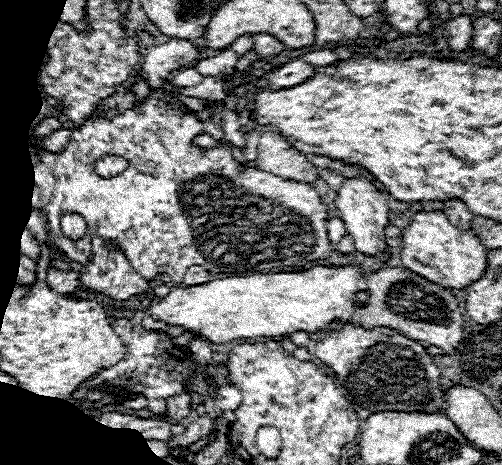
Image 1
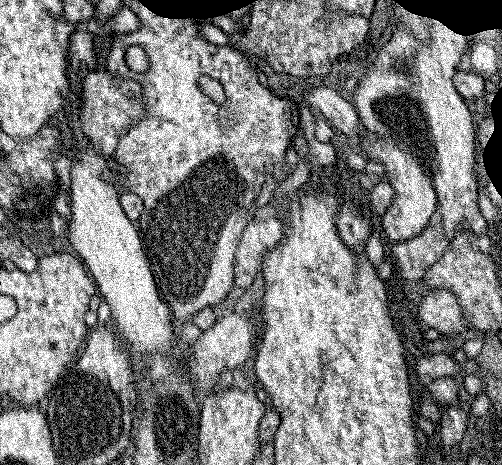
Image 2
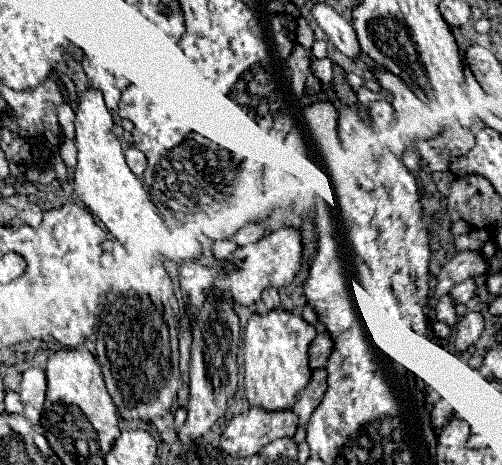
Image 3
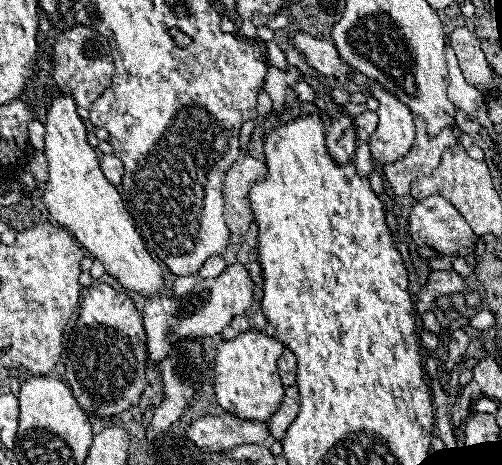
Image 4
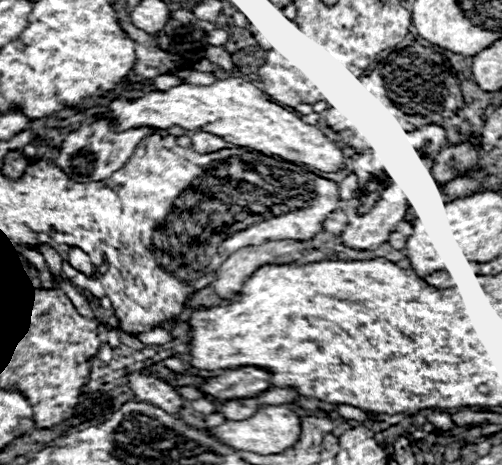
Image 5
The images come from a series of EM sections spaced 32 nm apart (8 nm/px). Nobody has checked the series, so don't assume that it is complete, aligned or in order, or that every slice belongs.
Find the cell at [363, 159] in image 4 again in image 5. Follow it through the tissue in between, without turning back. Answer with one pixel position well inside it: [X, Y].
[278, 396]

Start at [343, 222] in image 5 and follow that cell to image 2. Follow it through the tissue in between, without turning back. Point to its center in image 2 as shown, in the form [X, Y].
[208, 319]

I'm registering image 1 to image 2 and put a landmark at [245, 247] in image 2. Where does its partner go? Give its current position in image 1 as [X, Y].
[279, 169]

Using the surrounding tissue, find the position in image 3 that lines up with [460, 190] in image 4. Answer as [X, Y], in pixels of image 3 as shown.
[500, 167]

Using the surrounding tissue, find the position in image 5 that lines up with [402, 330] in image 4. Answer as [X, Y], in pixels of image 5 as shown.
[431, 398]

